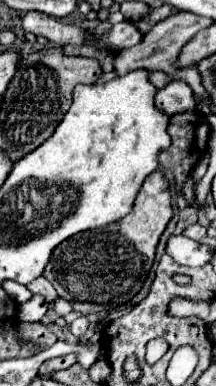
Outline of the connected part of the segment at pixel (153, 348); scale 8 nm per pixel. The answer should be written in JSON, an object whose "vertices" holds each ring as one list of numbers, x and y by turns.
{"vertices":[[156,338,156,340,152,340,146,347,146,362,148,364,156,363,162,356,164,356,166,350,168,350,168,342,166,342,164,338]]}

